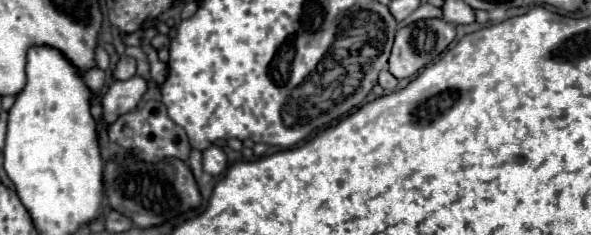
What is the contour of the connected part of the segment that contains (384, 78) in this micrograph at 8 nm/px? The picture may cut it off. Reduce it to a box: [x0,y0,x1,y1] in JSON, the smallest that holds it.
[378,69,398,93]

